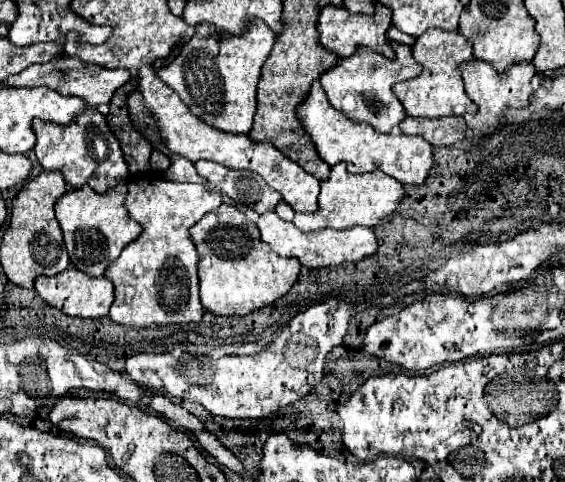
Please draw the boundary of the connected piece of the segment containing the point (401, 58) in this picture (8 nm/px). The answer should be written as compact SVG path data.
M391 43L391 45L397 53L395 61L371 49L359 49L355 51L355 55L339 59L337 63L339 67L333 67L321 75L321 85L327 93L329 103L337 107L341 113L345 113L345 117L349 117L351 121L367 123L379 133L391 133L397 127L397 123L401 123L407 117L405 107L399 103L391 87L399 81L413 79L415 75L421 73L421 67L413 59L409 45L401 45L401 43Z

